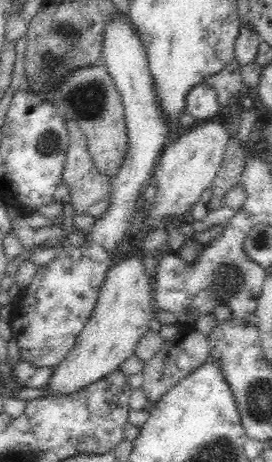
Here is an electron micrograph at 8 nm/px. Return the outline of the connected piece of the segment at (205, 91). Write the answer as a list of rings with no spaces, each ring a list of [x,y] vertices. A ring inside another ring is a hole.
[[[209,82],[193,88],[186,96],[186,112],[196,121],[208,121],[220,115],[220,106],[216,91]]]

